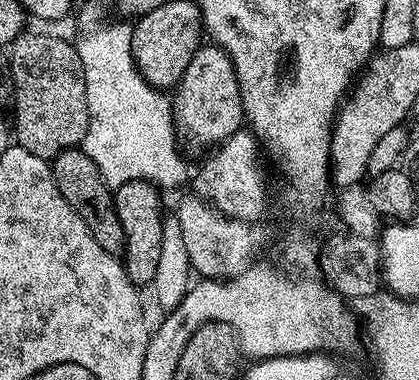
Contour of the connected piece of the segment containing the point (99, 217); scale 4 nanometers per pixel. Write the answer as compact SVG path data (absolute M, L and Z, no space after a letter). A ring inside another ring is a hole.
M71 147L51 160L52 176L66 201L86 221L90 233L106 249L106 253L120 257L124 253L124 234L118 221L118 213L114 202L113 192L107 183L100 178L98 165L90 161L90 157L80 147Z

